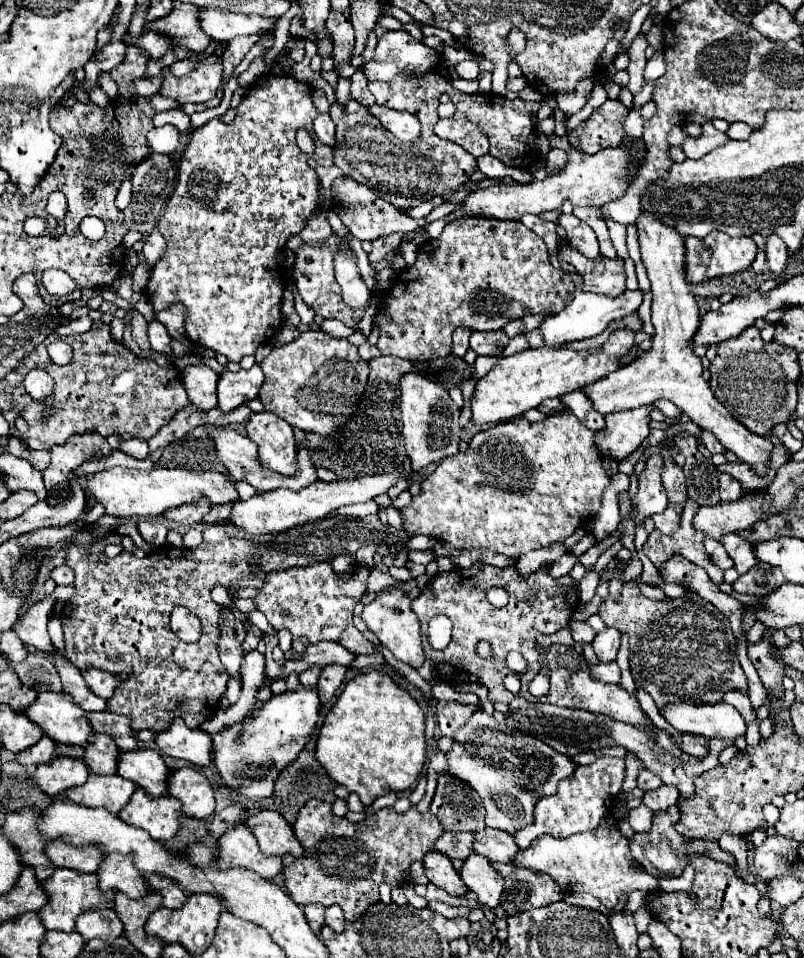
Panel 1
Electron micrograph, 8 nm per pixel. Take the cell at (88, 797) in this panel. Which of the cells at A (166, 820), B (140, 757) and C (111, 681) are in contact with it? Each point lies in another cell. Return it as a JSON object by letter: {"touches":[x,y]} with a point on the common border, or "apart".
{"A":{"touches":[127,801]},"B":{"touches":[127,779]},"C":"apart"}

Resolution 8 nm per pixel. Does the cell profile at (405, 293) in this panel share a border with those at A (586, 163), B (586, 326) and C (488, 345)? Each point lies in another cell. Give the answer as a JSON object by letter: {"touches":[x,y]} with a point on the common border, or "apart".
{"A":{"touches":[497,219]},"B":{"touches":[566,304]},"C":{"touches":[487,331]}}

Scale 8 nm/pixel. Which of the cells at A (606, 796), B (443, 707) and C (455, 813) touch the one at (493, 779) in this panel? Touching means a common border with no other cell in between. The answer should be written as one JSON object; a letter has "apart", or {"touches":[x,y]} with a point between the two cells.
{"A":{"touches":[545,797]},"B":{"touches":[464,723]},"C":{"touches":[471,790]}}

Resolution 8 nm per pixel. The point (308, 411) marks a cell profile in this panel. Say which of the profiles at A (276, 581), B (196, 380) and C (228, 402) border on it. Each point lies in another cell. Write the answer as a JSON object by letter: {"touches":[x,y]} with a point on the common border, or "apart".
{"A":"apart","B":"apart","C":{"touches":[263,379]}}

